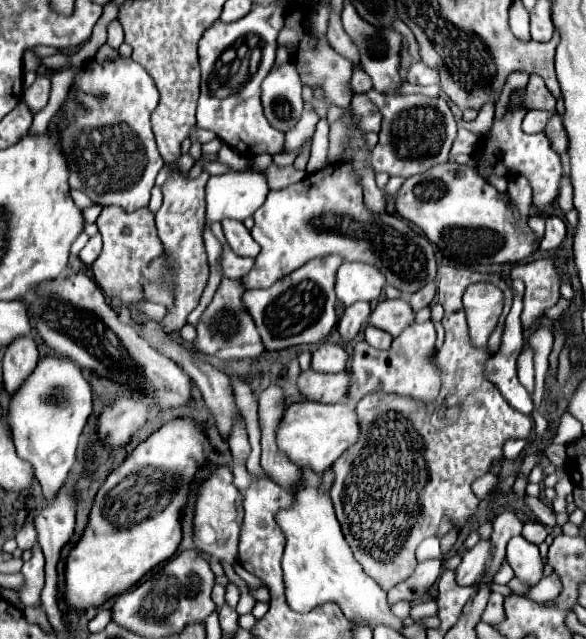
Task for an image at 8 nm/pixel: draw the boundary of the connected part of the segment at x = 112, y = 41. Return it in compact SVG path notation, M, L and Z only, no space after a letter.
M115 19L113 22L109 22L109 26L107 26L107 44L111 48L119 48L121 42L123 42L123 28L121 28L118 19Z

